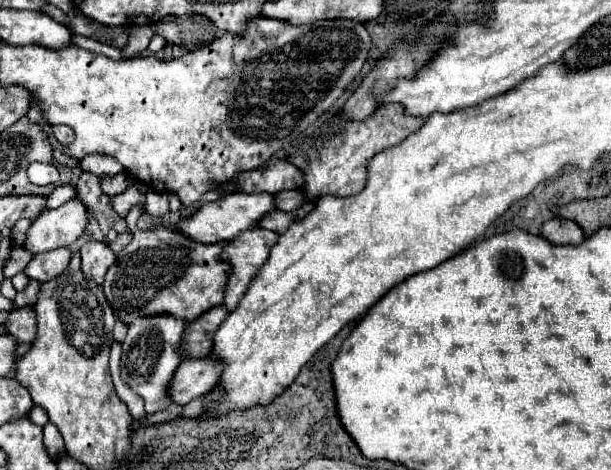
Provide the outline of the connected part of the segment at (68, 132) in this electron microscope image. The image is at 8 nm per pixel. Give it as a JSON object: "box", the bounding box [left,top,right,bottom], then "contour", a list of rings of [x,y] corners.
{"box":[52,126,74,146],"contour":[[[54,126],[52,134],[62,146],[68,146],[68,144],[74,142],[74,130],[70,126]]]}

